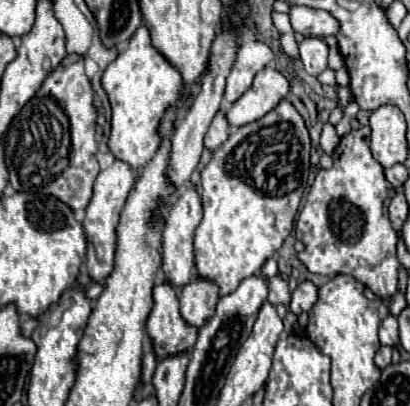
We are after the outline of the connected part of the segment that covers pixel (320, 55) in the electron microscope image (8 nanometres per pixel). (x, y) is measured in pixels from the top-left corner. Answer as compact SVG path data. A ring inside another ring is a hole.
M306 37L300 43L300 59L310 75L320 75L328 67L328 45L324 39Z

